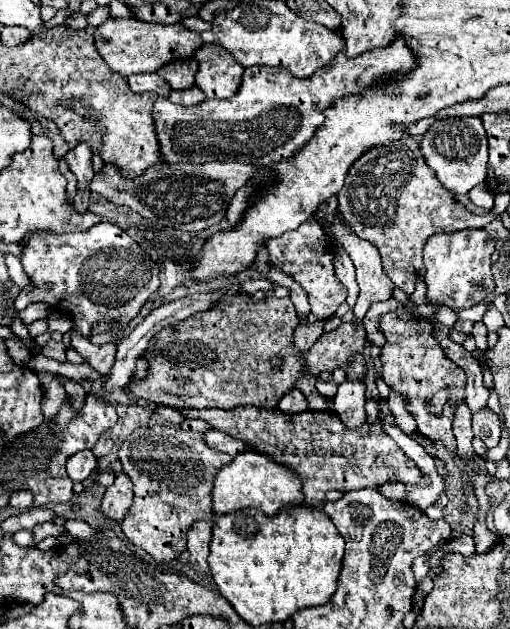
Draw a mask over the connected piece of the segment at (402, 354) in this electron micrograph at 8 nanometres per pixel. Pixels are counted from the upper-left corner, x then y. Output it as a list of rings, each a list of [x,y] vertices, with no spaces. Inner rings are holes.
[[[385,313],[379,317],[379,331],[387,339],[385,347],[381,349],[381,365],[383,365],[381,379],[393,391],[405,397],[405,409],[409,409],[409,413],[415,417],[417,433],[421,433],[431,441],[441,441],[449,453],[455,453],[457,445],[455,445],[451,423],[453,423],[455,407],[465,401],[465,371],[443,353],[443,349],[437,345],[433,323],[425,321],[423,317],[403,319],[397,313]],[[437,389],[451,389],[453,393],[451,403],[443,411],[443,417],[433,417],[423,407],[425,397],[429,397]]]

